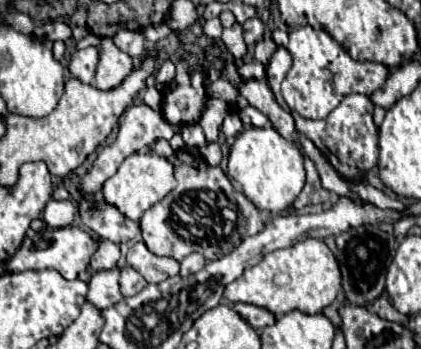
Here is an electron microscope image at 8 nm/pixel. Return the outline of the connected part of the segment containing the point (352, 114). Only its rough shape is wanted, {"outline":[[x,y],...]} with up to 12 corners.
{"outline":[[346,95],[320,121],[288,109],[346,179],[378,161],[368,95]]}

